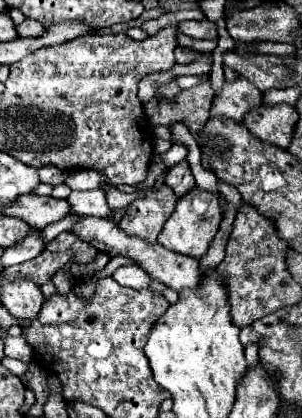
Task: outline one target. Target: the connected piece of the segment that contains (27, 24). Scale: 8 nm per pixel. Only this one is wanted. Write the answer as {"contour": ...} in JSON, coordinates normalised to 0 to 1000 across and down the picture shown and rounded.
{"contour":[[[79,45],[79,55],[53,60],[53,74],[60,74],[60,89],[119,89],[119,84],[132,84],[146,74],[146,65],[126,50]]]}

